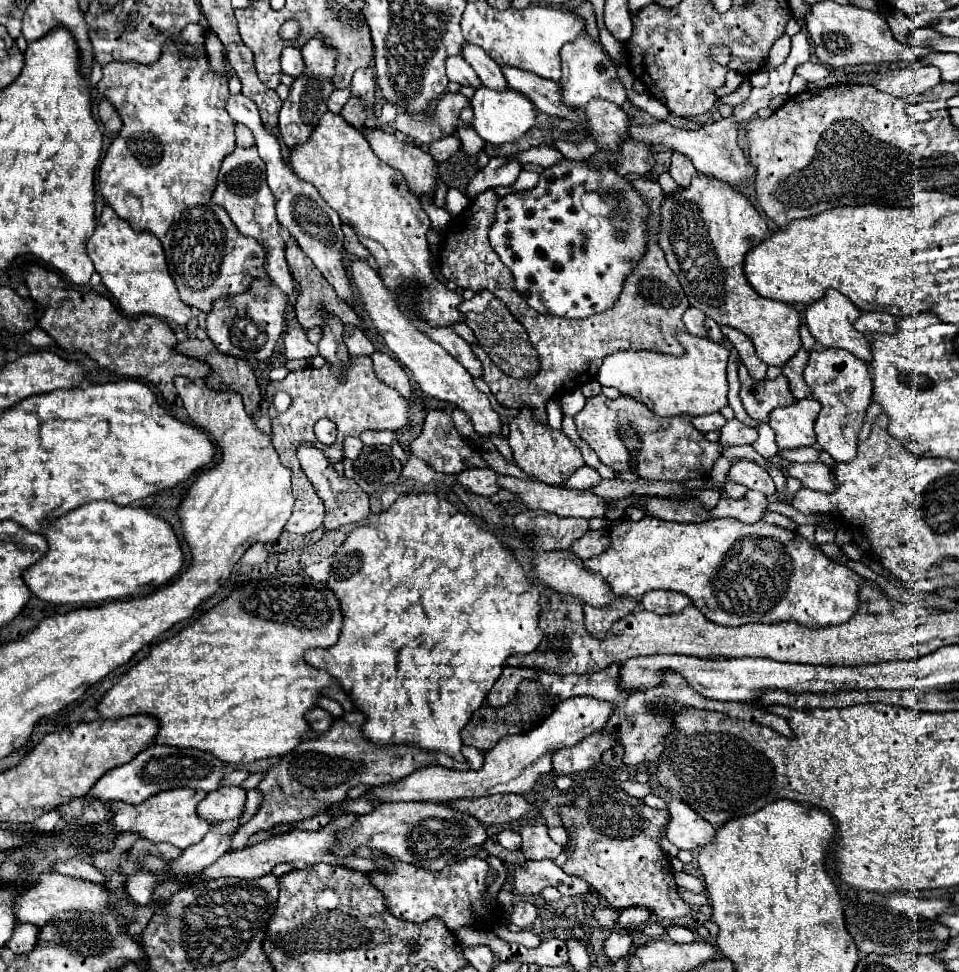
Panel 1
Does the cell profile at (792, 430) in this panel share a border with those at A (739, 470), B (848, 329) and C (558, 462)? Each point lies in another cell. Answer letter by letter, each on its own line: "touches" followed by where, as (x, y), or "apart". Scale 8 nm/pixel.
A: apart
B: apart
C: apart

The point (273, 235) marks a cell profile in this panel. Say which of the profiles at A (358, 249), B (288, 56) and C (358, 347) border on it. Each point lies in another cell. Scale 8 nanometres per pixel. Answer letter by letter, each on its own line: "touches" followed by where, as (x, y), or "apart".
A: apart
B: apart
C: apart

